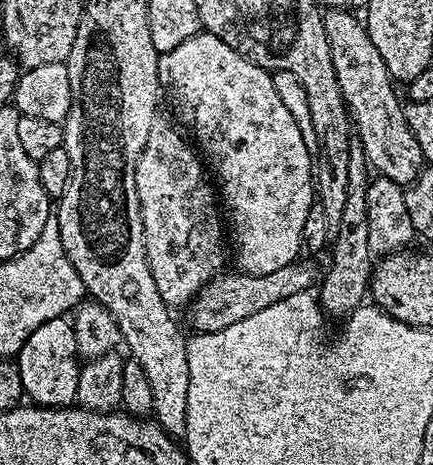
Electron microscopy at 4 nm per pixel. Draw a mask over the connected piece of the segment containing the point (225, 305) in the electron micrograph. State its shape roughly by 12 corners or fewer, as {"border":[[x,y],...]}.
{"border":[[305,259],[268,275],[213,278],[188,306],[198,333],[310,291],[319,269]]}

